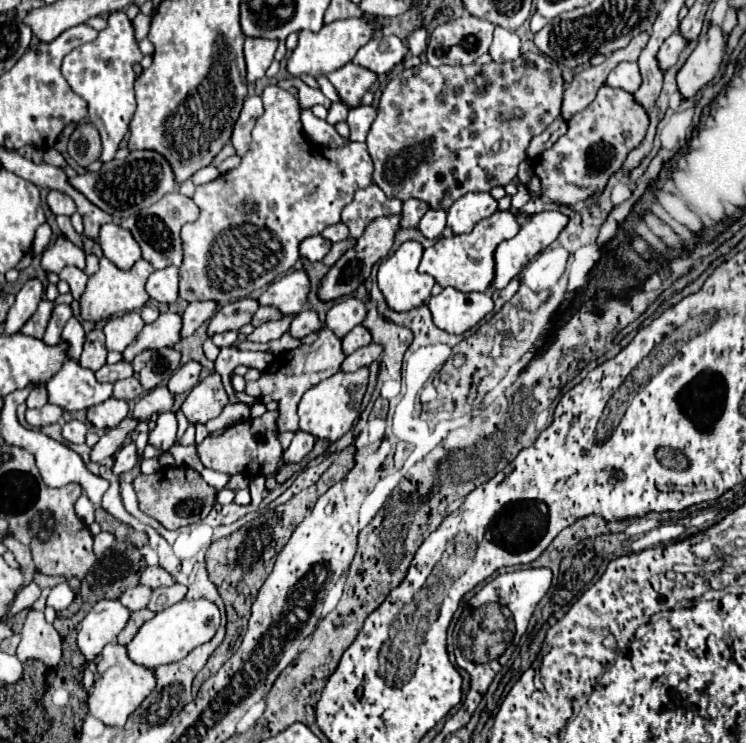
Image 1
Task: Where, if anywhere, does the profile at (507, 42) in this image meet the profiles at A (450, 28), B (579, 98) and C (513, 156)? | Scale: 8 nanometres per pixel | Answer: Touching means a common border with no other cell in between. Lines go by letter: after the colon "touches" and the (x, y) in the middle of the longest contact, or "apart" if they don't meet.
A: touches (491, 40)
B: apart
C: touches (507, 60)

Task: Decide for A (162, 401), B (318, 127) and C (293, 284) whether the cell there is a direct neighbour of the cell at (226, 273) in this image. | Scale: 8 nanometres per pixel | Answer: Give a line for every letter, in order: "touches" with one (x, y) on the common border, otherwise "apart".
A: apart
B: touches (311, 140)
C: touches (278, 277)

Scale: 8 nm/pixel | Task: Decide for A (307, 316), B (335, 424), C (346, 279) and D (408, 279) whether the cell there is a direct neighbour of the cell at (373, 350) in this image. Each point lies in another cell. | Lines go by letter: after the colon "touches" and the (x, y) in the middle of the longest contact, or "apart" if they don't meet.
A: apart
B: touches (355, 370)
C: apart
D: apart

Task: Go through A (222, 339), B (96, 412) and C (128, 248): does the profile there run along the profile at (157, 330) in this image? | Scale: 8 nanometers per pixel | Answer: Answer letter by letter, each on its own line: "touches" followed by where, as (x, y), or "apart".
A: apart
B: apart
C: apart

